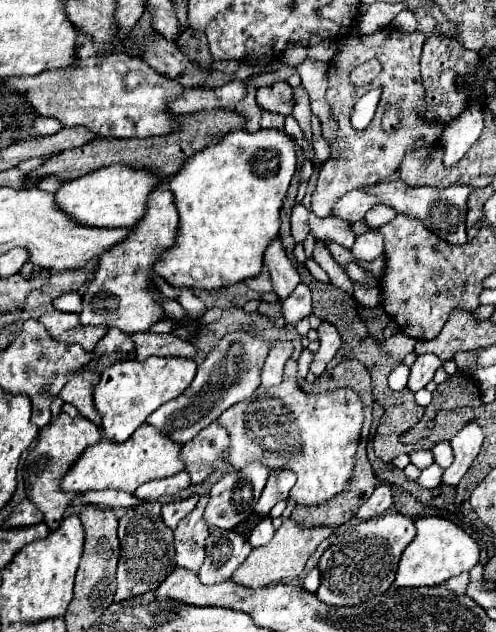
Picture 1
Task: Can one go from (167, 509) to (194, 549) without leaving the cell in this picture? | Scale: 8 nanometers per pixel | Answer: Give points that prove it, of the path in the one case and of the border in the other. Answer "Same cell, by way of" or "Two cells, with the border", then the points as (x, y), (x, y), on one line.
Two cells, with the border (174, 531), (179, 526), (179, 523), (184, 518), (187, 518), (188, 514), (198, 505), (199, 497)

